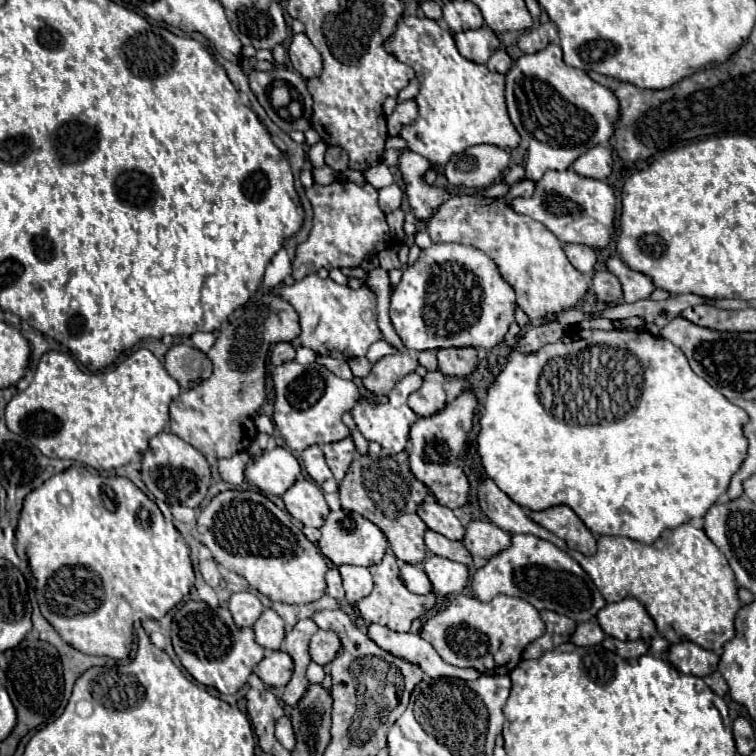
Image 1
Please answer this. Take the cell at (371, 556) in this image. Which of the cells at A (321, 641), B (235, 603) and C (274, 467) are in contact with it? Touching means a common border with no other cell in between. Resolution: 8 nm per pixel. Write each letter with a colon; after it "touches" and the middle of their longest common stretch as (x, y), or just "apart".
A: apart
B: apart
C: apart

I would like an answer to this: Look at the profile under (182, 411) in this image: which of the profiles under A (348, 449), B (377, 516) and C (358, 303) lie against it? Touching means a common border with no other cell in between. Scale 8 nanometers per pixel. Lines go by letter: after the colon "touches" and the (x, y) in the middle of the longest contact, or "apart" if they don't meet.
A: apart
B: apart
C: touches (297, 313)

